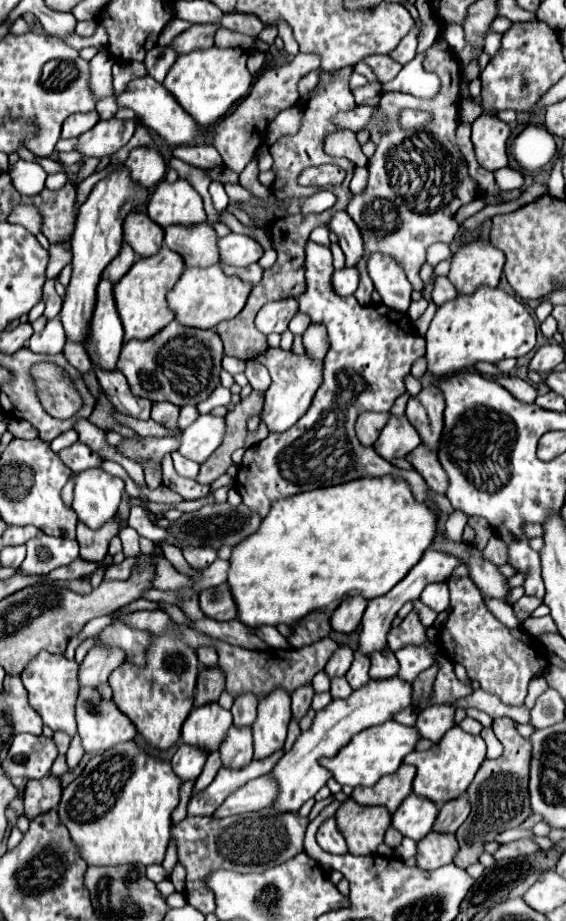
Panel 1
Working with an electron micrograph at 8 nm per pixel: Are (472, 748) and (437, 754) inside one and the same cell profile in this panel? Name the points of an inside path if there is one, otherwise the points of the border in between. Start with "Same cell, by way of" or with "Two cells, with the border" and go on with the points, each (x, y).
Same cell, by way of (464, 749), (458, 754)

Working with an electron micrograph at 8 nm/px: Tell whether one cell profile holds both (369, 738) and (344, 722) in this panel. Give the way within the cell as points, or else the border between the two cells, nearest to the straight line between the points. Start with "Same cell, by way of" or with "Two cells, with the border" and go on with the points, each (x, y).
Two cells, with the border (325, 757), (336, 755), (344, 745), (347, 745), (354, 738), (356, 733), (368, 727), (381, 725), (386, 721), (392, 720)

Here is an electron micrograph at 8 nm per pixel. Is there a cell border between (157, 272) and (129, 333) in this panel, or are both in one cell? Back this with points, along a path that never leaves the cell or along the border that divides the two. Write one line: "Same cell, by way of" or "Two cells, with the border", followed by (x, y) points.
Same cell, by way of (148, 287), (140, 309)

